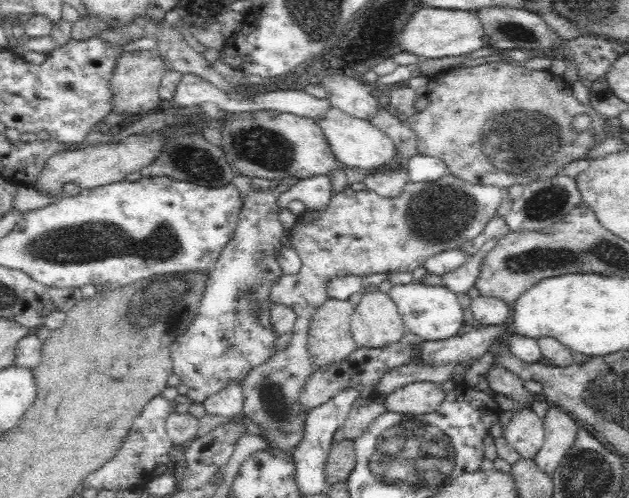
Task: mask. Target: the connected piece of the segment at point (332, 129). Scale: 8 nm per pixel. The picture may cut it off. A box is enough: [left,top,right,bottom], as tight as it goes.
[316,107,397,171]

